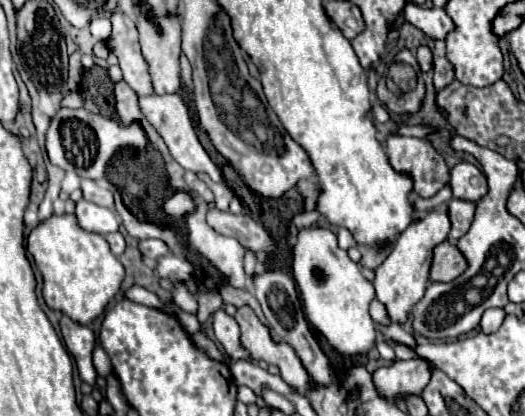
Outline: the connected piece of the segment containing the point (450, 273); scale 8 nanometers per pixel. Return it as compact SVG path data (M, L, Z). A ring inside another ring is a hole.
M448 240L434 248L434 260L432 260L432 268L430 268L432 282L452 282L464 270L466 270L464 256Z

